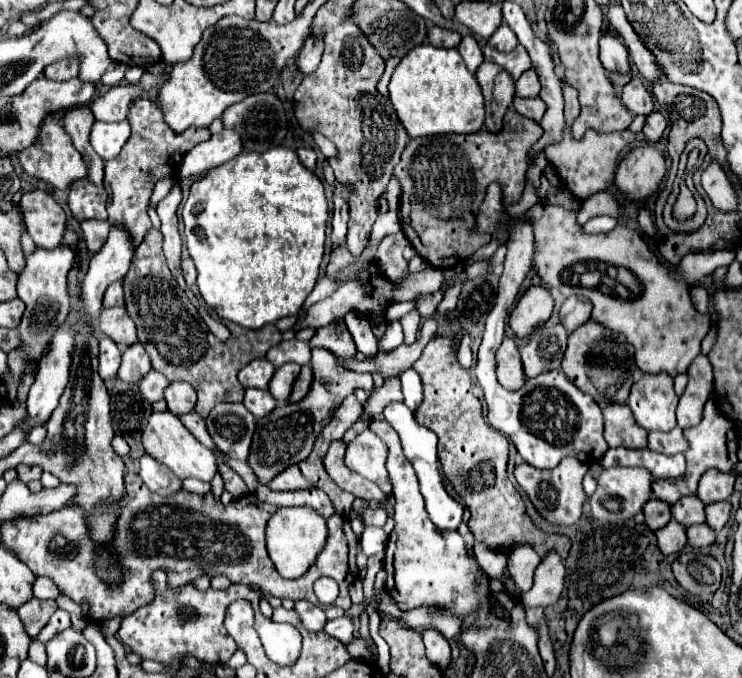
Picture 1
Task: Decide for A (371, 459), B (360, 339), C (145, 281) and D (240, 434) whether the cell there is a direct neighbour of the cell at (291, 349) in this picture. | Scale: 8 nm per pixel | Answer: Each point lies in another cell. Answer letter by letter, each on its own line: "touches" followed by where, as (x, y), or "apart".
A: apart
B: apart
C: touches (272, 347)
D: apart

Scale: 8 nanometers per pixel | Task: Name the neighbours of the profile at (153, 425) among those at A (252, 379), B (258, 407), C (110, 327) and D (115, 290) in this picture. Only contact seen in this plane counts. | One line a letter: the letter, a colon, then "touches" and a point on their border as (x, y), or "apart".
A: apart
B: apart
C: apart
D: apart

